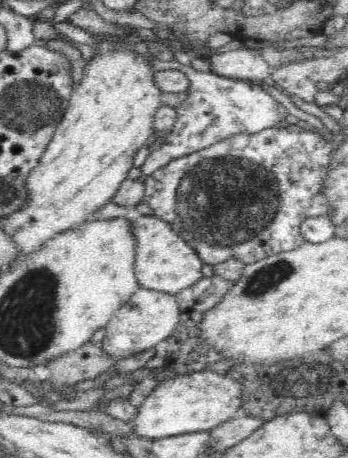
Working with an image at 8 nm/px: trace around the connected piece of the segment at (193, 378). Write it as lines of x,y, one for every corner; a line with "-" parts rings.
209,370
178,375
160,381
136,409
133,419
133,435
146,439
173,437
200,431
211,432
218,425
243,413
242,383

